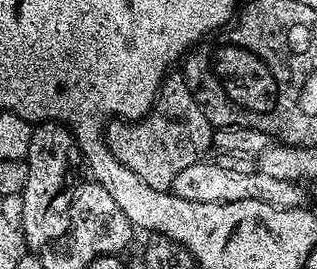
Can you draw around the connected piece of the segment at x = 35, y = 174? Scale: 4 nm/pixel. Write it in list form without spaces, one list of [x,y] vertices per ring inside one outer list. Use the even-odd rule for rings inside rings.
[[[42,122],[33,125],[27,163],[26,188],[19,195],[20,218],[18,225],[29,251],[39,252],[51,242],[67,234],[70,228],[72,190],[68,186],[68,162],[81,161],[82,155],[71,130],[63,122]]]

